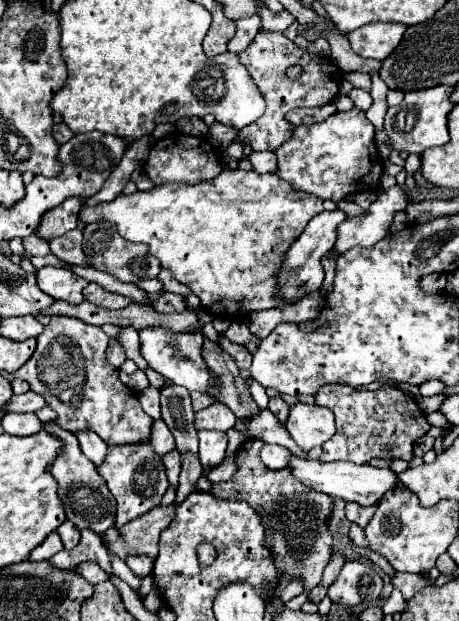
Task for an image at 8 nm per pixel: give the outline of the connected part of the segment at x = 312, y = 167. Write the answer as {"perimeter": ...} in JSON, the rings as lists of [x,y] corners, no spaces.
{"perimeter":[[[359,109],[335,113],[323,123],[299,125],[293,137],[275,151],[279,159],[277,175],[287,179],[295,189],[337,203],[345,195],[377,187],[383,173],[383,161],[373,137],[375,129]]]}

